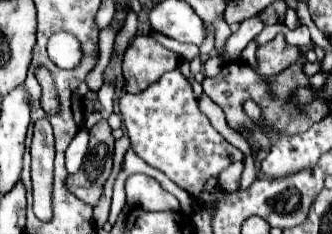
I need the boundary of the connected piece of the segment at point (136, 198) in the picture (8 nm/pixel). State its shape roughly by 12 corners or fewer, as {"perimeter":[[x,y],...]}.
{"perimeter":[[147,174],[129,176],[131,206],[179,210],[179,200]]}

